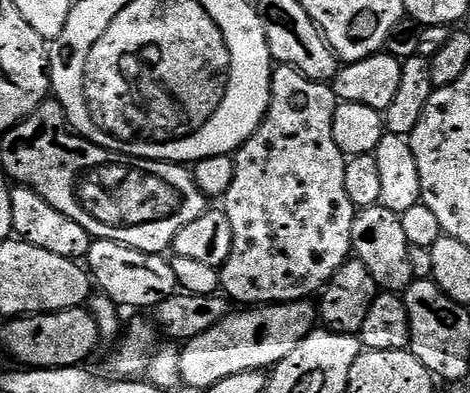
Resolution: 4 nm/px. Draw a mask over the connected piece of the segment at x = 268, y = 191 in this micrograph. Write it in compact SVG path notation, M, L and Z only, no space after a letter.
M281 65L274 70L265 119L255 134L237 148L233 161L235 177L223 197L233 240L231 253L219 269L221 291L239 302L236 304L276 305L312 300L350 259L351 225L357 211L351 205L351 197L347 197L343 178L347 156L335 145L333 118L338 102L329 83L308 79L294 67Z

